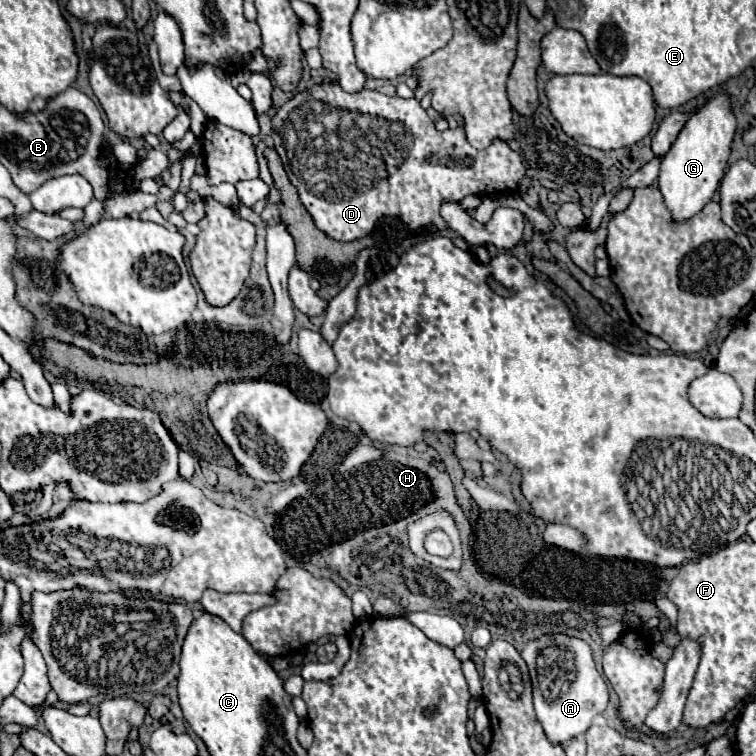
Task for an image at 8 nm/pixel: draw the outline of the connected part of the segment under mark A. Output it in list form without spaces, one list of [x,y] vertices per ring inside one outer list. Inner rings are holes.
[[[545,634],[537,640],[529,640],[521,652],[521,658],[529,666],[533,682],[535,714],[543,724],[551,742],[565,744],[569,738],[583,734],[593,718],[607,708],[609,692],[607,684],[599,676],[593,660],[593,652],[587,642],[567,634]],[[575,668],[575,680],[567,682],[567,670]]]

